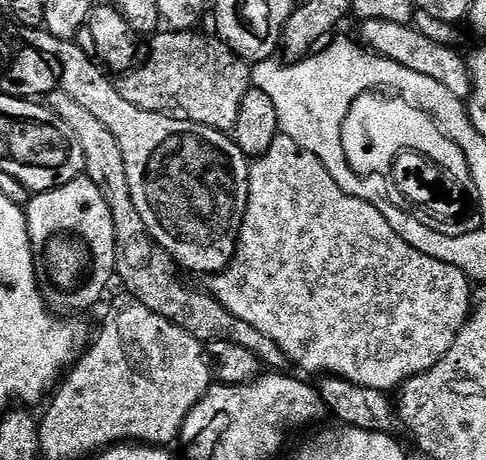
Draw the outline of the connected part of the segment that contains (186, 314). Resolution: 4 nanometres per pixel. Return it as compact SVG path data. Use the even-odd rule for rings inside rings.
M59 89L46 96L46 106L55 115L62 117L62 121L66 121L70 129L74 129L82 145L87 178L92 179L94 185L98 185L102 197L106 197L106 205L110 205L116 242L115 278L124 286L123 290L134 296L142 305L146 305L146 309L151 309L153 313L158 313L158 317L166 317L166 321L186 329L186 333L190 333L205 345L218 341L233 342L250 349L265 368L287 368L284 366L289 366L289 357L282 353L282 349L278 349L275 341L270 341L266 333L254 329L254 325L246 325L246 321L230 313L230 309L223 307L207 290L199 291L198 288L191 287L183 279L185 276L170 252L147 231L146 224L142 221L131 197L130 185L126 181L126 164L122 161L122 148L119 147L118 141L114 141L114 133L110 133L110 129L102 125L102 121L95 119L84 106L78 105L78 101L73 101L68 94Z

